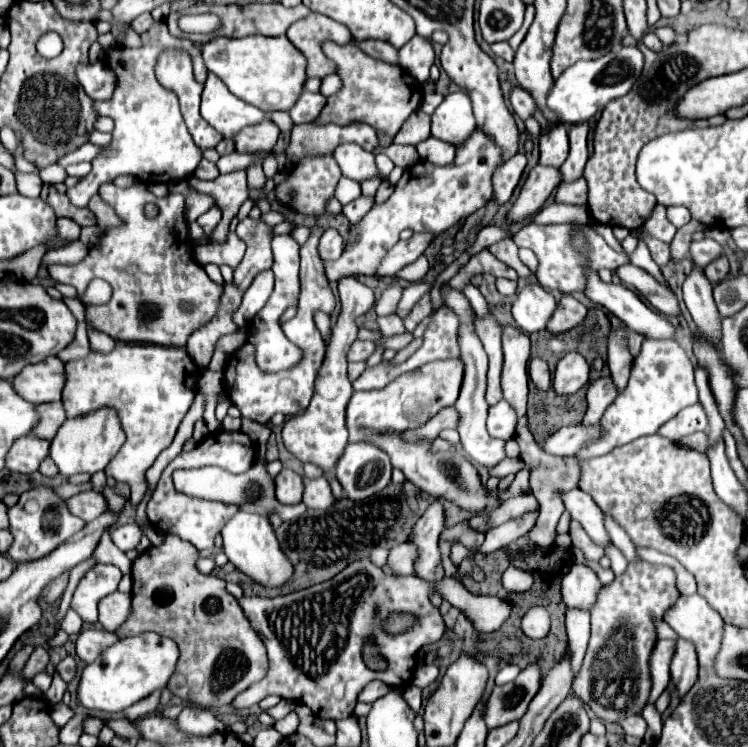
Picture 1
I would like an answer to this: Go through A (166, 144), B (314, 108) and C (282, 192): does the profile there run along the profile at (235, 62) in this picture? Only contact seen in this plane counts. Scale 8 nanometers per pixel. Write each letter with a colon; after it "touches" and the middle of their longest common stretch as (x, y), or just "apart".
A: touches (203, 61)
B: touches (297, 100)
C: apart

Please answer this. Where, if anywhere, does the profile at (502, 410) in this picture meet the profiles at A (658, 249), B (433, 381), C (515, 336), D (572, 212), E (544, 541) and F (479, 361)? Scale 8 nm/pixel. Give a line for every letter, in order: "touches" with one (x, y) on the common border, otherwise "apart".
A: apart
B: apart
C: touches (512, 406)
D: apart
E: touches (516, 426)
F: touches (487, 428)

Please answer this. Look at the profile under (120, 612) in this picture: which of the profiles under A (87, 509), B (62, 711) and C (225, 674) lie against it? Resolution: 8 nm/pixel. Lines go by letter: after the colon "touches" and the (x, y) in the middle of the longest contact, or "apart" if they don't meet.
A: apart
B: apart
C: touches (128, 613)

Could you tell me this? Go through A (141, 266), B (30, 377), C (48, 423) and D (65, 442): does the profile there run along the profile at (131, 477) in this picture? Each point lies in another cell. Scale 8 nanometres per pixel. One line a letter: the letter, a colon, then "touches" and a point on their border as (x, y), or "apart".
A: touches (150, 343)
B: touches (64, 381)
C: touches (63, 409)
D: touches (121, 427)

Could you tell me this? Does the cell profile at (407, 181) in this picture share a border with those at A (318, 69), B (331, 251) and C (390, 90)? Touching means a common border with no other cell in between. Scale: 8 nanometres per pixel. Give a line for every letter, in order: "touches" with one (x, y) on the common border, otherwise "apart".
A: apart
B: touches (338, 257)
C: apart

